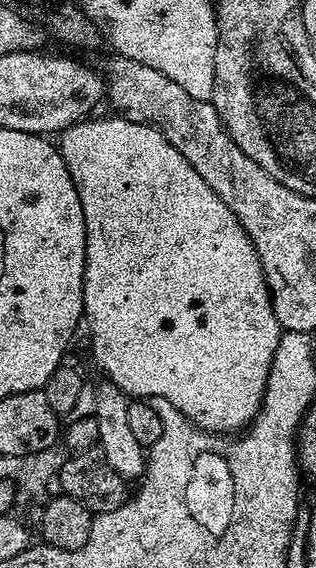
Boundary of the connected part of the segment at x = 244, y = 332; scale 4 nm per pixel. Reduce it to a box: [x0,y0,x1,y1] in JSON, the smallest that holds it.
[60,114,284,434]

